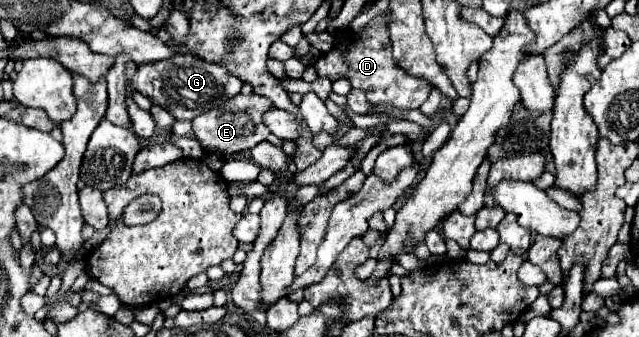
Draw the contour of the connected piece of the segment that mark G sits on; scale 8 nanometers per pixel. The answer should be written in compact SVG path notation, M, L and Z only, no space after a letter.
M178 54L168 60L138 66L132 86L142 96L150 98L152 104L158 104L168 110L176 120L192 120L194 116L210 110L216 100L240 94L242 82L236 76L228 76L224 66L204 62L190 54Z

